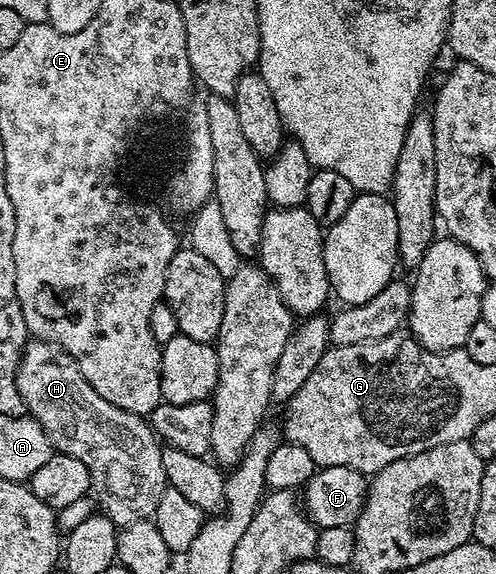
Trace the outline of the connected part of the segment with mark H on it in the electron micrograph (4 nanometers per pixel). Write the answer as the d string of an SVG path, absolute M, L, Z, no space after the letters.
M34 338L27 343L18 363L16 386L20 398L24 398L27 413L40 422L55 449L61 455L80 458L80 462L88 466L90 486L97 503L105 509L104 515L112 518L119 529L153 517L156 506L160 506L160 494L164 494L168 485L162 465L163 445L143 417L120 410L120 406L112 406L112 402L100 398L100 394L88 386L84 374L80 374L80 366L76 366L76 362L63 348L49 340Z

